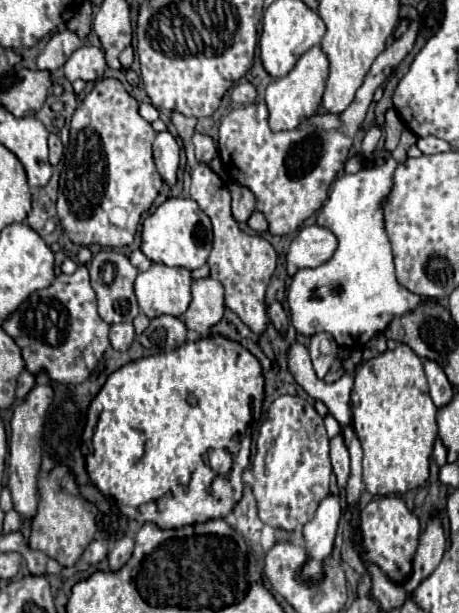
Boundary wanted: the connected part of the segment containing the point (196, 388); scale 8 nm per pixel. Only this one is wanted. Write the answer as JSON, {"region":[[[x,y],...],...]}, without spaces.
{"region":[[[211,335],[209,339],[201,339],[195,343],[185,343],[179,349],[173,349],[169,353],[161,355],[151,355],[143,357],[137,361],[131,361],[117,369],[115,373],[109,375],[107,383],[99,391],[99,395],[93,399],[89,413],[87,413],[87,425],[83,431],[83,455],[87,461],[87,473],[95,487],[111,501],[117,503],[117,507],[131,519],[139,523],[155,523],[163,529],[175,529],[191,523],[205,523],[207,519],[221,519],[227,517],[235,503],[241,499],[243,491],[243,481],[241,473],[249,465],[249,455],[251,455],[251,429],[258,424],[262,417],[262,405],[264,401],[265,377],[259,361],[239,343],[229,341],[221,335]]]}

